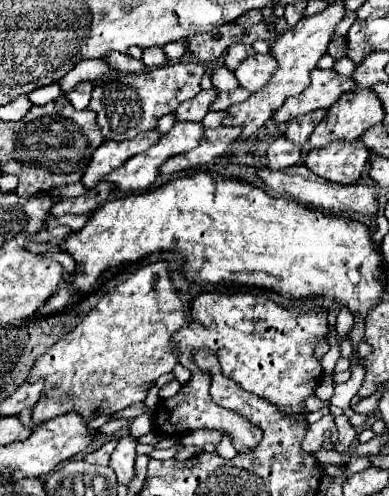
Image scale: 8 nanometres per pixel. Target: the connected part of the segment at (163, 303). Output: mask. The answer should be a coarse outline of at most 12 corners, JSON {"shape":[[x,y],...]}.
{"shape":[[165,261],[137,267],[43,353],[31,417],[147,397],[187,321]]}

